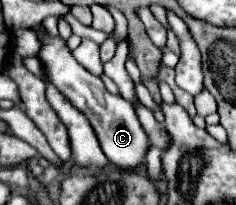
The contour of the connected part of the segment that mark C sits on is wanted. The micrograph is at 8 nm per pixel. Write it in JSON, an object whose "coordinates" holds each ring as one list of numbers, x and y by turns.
{"coordinates":[[34,28,40,40,40,50,38,50,38,60,44,68,44,76,46,82,54,84,58,88,58,92,62,92,70,104,74,108,78,108,88,122,92,124,98,142,106,154,106,158,116,164,118,168,136,168,142,164,146,150,148,150,148,134,144,132,144,128,138,124,138,116,134,116,134,108,130,102,126,102,122,96,114,96,110,94,102,80,94,74,90,74,84,66,80,66,76,62,76,58,72,56,70,48,66,46,66,40,62,40,60,36,52,36,48,32,42,32,38,28]]}

